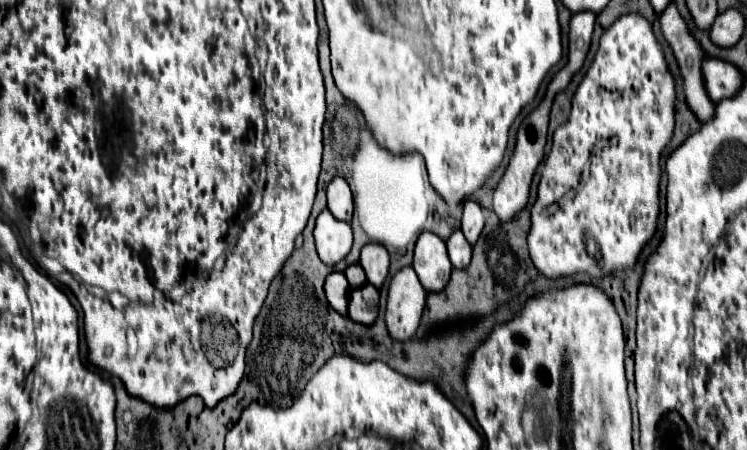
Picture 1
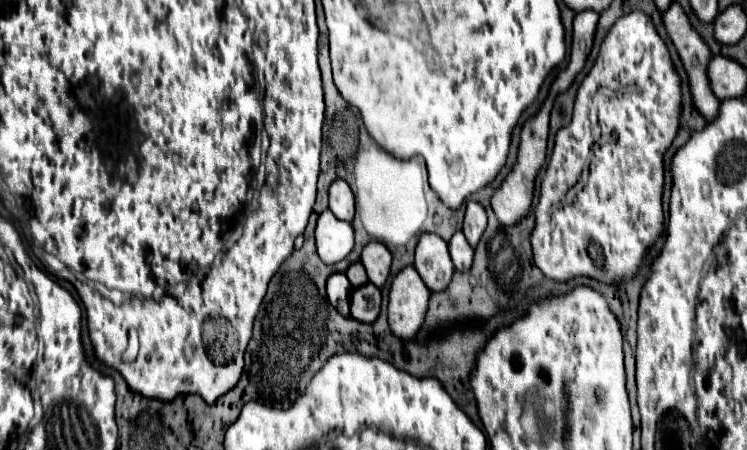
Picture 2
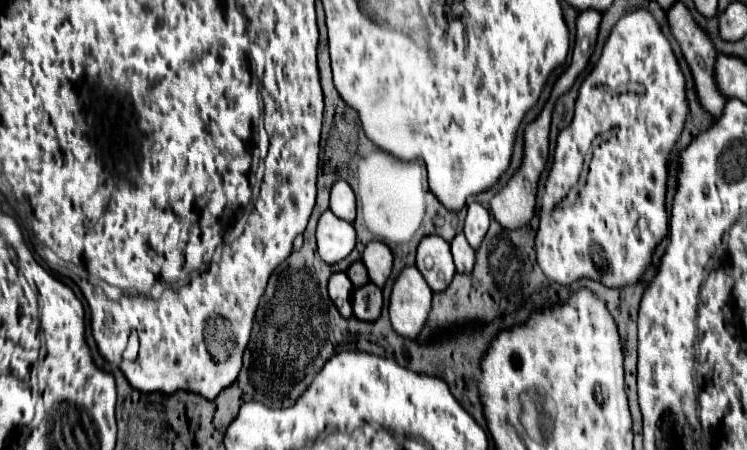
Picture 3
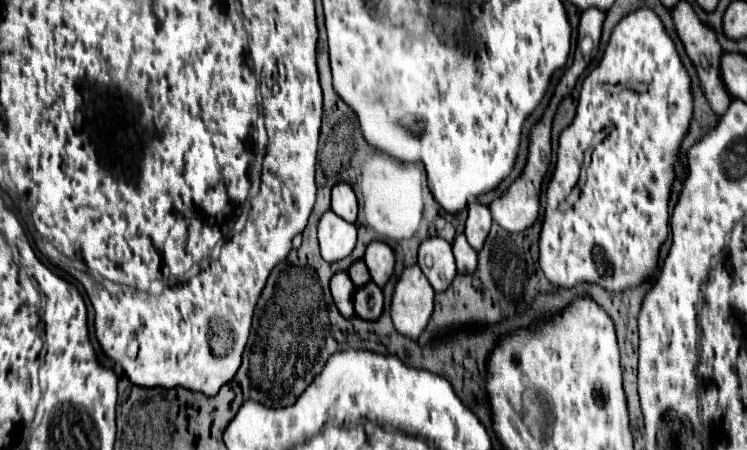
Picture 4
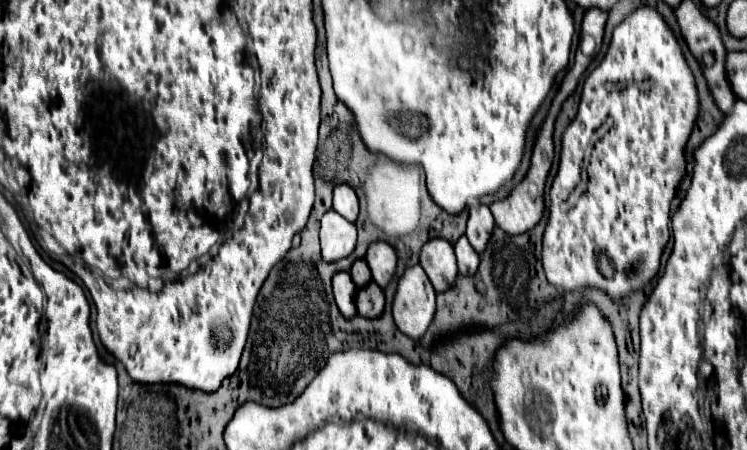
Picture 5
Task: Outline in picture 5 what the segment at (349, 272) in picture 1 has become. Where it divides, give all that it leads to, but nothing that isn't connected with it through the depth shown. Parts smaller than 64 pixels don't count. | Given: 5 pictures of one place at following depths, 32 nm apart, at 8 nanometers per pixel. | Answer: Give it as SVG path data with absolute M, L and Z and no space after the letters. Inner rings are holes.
M356 260L350 268L350 274L352 274L352 280L358 288L364 288L364 284L372 282L372 274L370 274L370 268L368 268L366 260Z

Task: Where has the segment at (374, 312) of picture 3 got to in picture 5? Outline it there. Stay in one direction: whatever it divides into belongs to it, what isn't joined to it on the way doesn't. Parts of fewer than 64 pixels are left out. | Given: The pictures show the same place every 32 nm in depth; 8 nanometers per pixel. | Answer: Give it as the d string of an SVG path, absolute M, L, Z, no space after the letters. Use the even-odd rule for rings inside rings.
M370 282L368 286L360 288L356 294L356 308L358 314L364 318L378 318L384 310L384 292L376 282Z

